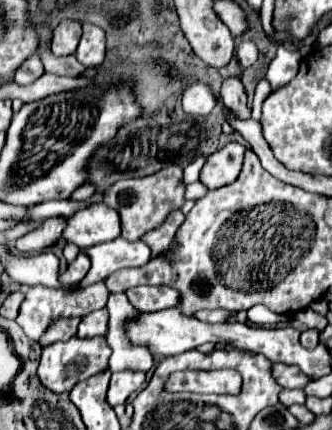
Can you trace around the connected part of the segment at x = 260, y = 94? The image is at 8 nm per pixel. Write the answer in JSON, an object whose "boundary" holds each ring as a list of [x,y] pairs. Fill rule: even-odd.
{"boundary":[[[263,78],[256,86],[254,98],[253,98],[253,112],[251,112],[251,118],[260,120],[261,118],[261,104],[263,100],[271,94],[272,90],[269,82]]]}

